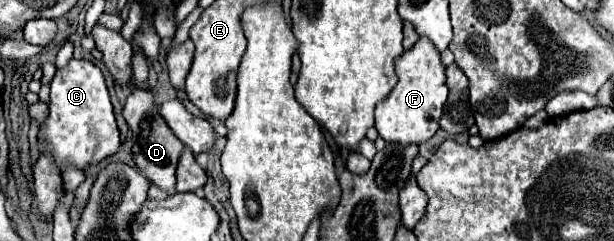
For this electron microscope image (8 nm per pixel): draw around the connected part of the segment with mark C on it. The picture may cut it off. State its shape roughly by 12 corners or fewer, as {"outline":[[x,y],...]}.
{"outline":[[71,59],[51,81],[39,155],[85,169],[121,147],[105,79]]}

